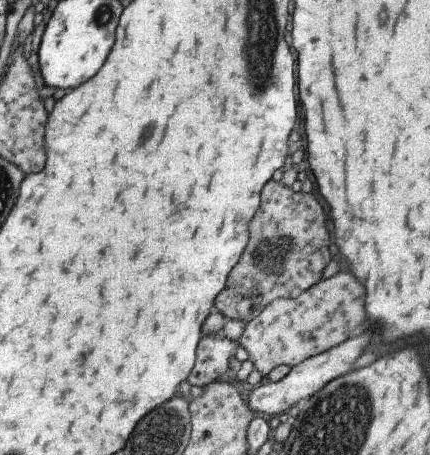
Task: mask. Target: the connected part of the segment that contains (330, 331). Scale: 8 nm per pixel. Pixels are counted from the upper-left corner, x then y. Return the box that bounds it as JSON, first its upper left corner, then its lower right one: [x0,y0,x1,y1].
[239,273,368,377]

